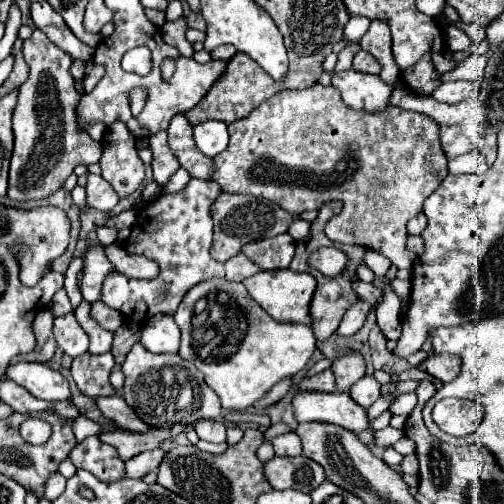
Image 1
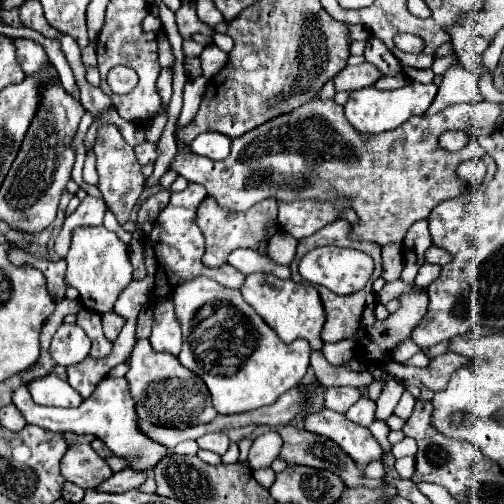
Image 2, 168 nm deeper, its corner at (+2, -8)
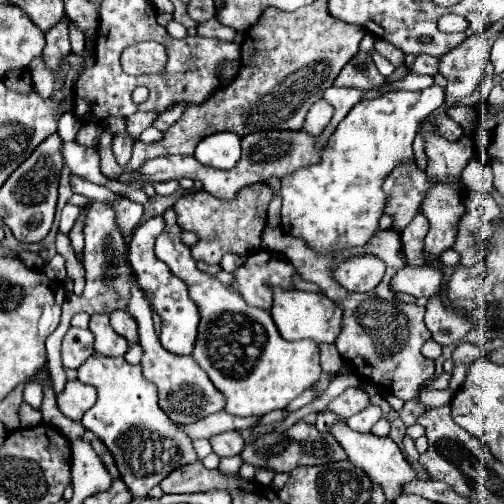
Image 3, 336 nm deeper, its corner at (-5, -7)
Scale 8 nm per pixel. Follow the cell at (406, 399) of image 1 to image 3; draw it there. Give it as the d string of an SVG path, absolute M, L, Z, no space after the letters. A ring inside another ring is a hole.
M266 225L262 231L262 249L270 251L282 251L300 271L304 281L312 281L322 287L322 293L330 297L338 307L344 311L342 319L342 333L336 339L336 347L340 355L356 369L364 373L356 373L360 379L370 381L374 385L384 385L388 391L398 391L398 397L402 401L416 399L420 387L434 377L434 361L426 359L420 353L420 347L430 339L430 331L424 325L424 307L418 307L414 303L402 303L390 289L390 281L398 269L406 265L406 255L400 243L400 233L394 229L378 231L374 239L368 243L368 247L353 247L346 249L343 255L316 255L316 251L308 251L304 247L302 239L296 239L288 233L278 231L278 227ZM360 254L376 255L378 259L386 261L386 273L384 279L368 293L352 293L346 291L338 281L332 277L332 272L342 259Z

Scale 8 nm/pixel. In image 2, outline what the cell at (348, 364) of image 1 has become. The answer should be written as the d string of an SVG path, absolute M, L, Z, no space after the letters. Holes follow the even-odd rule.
M353 386L327 388L325 390L325 408L331 408L335 412L347 412L349 406L353 406L359 398L361 398L361 394Z

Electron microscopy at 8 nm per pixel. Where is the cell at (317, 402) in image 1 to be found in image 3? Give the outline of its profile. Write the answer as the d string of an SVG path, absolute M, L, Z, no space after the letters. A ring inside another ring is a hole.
M346 423L334 425L332 427L332 435L346 449L348 459L352 463L356 463L356 467L364 469L368 473L368 477L372 479L372 483L382 487L382 491L384 491L388 501L394 501L396 497L400 497L404 493L404 485L414 481L414 479L418 479L416 469L406 461L406 457L402 455L402 451L398 449L398 445L390 437L376 437L372 433L356 433Z

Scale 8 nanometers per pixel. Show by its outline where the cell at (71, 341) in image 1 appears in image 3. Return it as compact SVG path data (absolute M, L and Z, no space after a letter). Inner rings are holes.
M70 327L64 341L62 341L62 363L64 367L78 369L88 355L94 353L94 339L90 329L76 329Z

